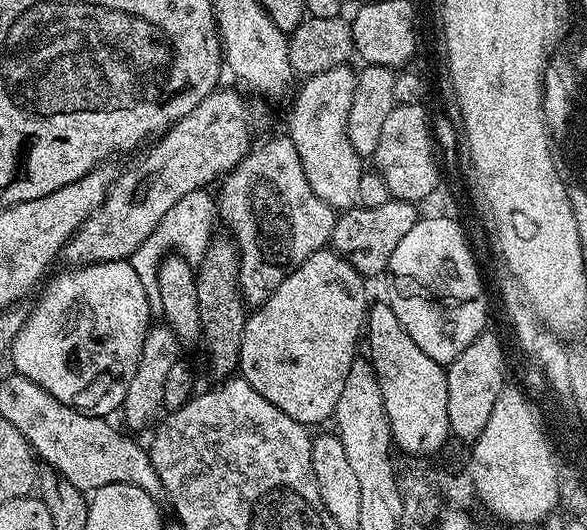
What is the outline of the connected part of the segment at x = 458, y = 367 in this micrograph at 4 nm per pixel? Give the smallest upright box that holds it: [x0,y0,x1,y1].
[445,331,507,442]

